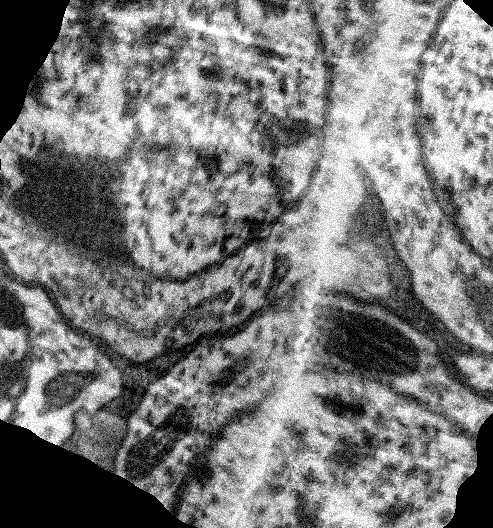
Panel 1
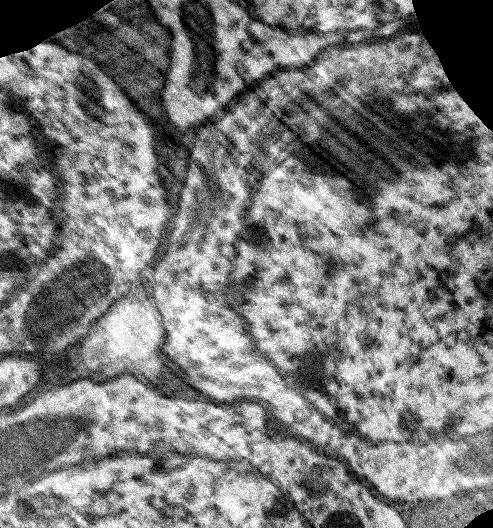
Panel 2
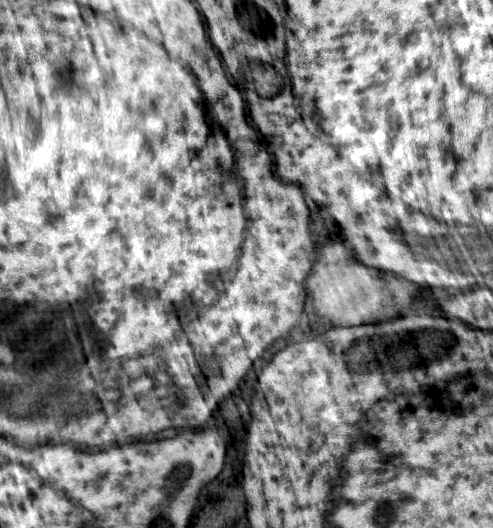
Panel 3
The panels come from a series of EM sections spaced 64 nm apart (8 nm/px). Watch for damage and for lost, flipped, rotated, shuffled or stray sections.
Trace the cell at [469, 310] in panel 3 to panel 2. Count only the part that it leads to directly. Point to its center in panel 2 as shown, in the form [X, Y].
[5, 382]

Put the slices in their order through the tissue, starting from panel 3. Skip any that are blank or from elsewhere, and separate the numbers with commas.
3, 2, 1

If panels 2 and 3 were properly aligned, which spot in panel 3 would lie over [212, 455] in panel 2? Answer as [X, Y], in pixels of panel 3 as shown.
[335, 153]

